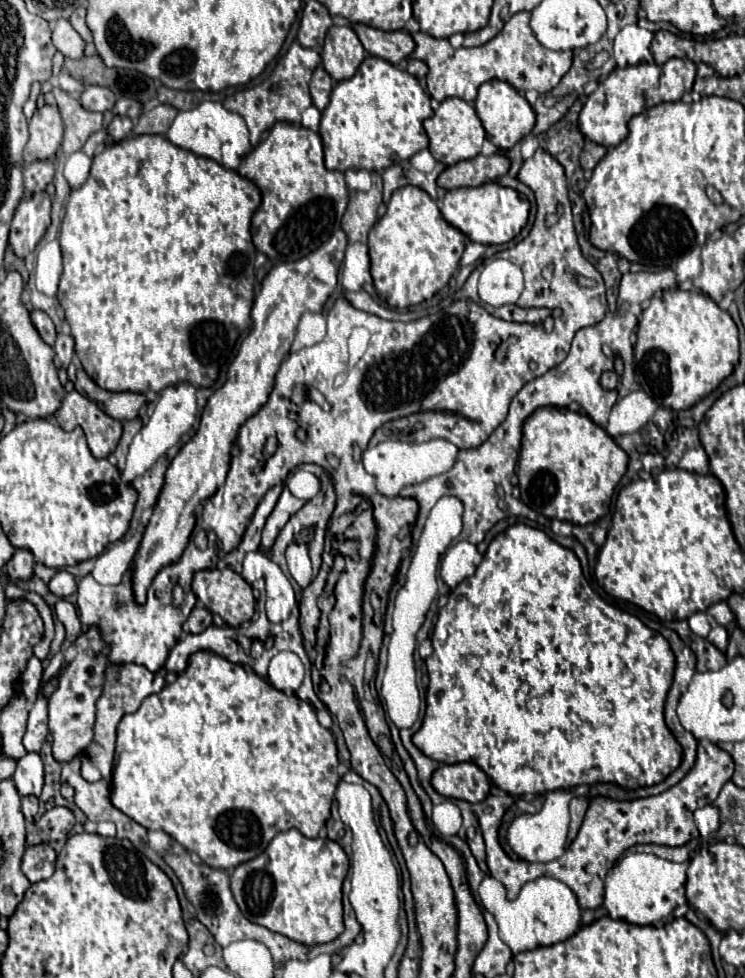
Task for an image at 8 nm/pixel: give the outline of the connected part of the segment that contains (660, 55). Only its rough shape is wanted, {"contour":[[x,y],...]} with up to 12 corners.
{"contour":[[669,30],[655,32],[651,54],[657,64],[689,58],[691,40]]}

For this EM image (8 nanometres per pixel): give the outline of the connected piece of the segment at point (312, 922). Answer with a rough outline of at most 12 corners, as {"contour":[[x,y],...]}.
{"contour":[[299,830],[239,864],[247,920],[299,944],[343,932],[343,848]]}

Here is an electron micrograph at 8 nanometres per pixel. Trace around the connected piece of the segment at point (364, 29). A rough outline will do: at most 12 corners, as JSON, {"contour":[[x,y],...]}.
{"contour":[[367,24],[353,30],[369,54],[397,64],[415,48],[411,34]]}

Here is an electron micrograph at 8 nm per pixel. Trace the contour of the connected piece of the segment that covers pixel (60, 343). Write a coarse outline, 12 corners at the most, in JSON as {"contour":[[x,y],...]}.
{"contour":[[59,332],[53,350],[55,366],[67,368],[73,358],[73,338]]}

